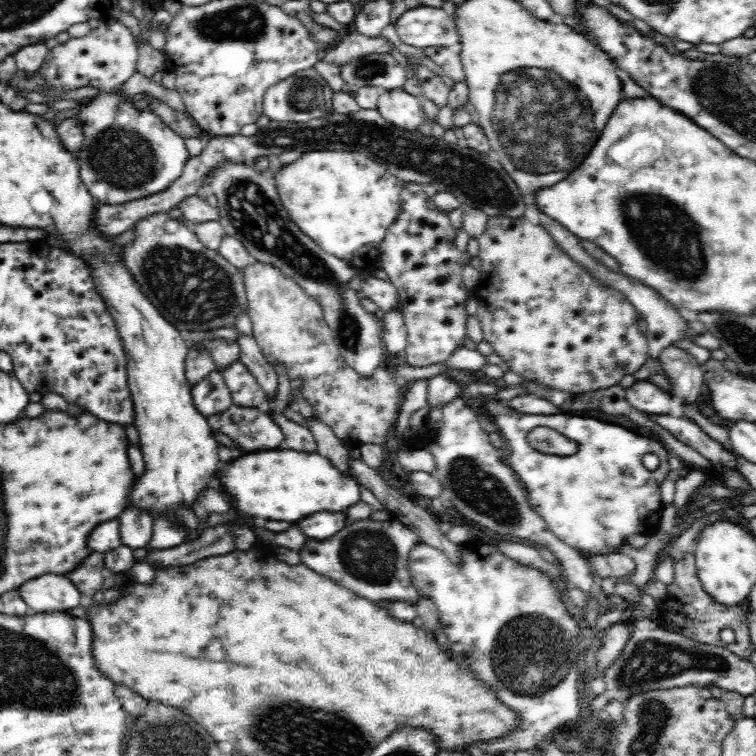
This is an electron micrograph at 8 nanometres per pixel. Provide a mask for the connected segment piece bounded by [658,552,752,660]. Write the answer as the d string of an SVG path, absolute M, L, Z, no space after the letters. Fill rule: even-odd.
M690 552L682 562L674 564L674 568L676 568L676 580L674 580L674 584L668 586L668 596L664 596L664 602L658 604L658 608L660 608L658 624L668 630L676 630L682 636L688 636L700 644L722 646L722 648L734 652L738 658L748 660L752 654L750 640L748 640L748 612L742 606L718 604L716 600L710 600L704 594L704 588L696 576L698 572L696 572L696 564L694 564L694 552ZM722 628L732 628L736 632L736 642L724 644L718 636Z

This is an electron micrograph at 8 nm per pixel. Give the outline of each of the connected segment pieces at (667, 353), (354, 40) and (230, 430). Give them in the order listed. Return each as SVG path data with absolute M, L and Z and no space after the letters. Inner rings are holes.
M668 346L660 354L660 364L664 368L664 376L672 382L672 396L678 396L682 404L696 404L704 382L704 368L696 362L694 354Z
M348 32L336 46L332 46L330 50L322 52L320 60L328 62L328 64L338 64L340 68L352 60L370 56L370 54L388 54L390 44L384 36L380 38L368 38L356 32Z
M238 404L228 406L224 412L206 418L214 432L226 434L240 446L238 454L278 450L284 438L282 428L262 408L242 408Z

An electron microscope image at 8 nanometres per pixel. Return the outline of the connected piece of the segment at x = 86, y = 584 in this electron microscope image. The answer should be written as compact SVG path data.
M94 552L90 556L86 556L72 572L68 572L66 576L72 580L72 584L76 586L76 590L84 596L84 598L92 598L100 588L102 588L102 580L104 580L104 554Z

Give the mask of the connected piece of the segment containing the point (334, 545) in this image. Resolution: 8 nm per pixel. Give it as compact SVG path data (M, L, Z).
M364 518L348 522L346 528L342 528L328 540L308 538L298 554L310 570L336 580L336 584L342 584L344 588L360 594L366 600L404 600L416 606L420 594L412 584L414 578L408 570L408 554L420 542L422 540L410 528L396 522L394 518L388 522Z

